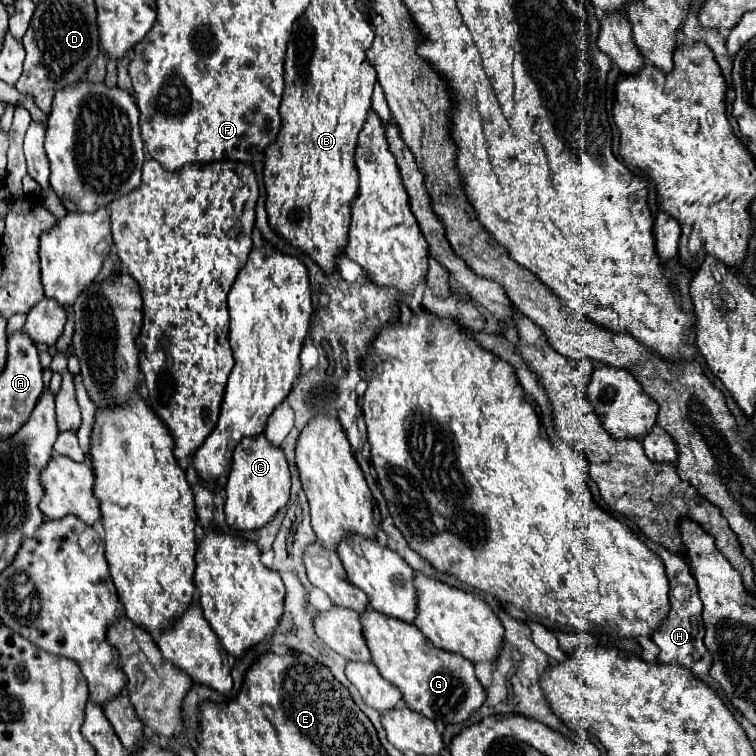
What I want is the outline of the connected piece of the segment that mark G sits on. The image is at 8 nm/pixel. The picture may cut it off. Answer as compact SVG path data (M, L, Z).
M367 607L361 613L361 625L371 651L371 661L387 681L399 687L409 709L433 721L463 723L485 701L485 689L475 677L473 663L459 653L435 647L413 623L405 623Z

